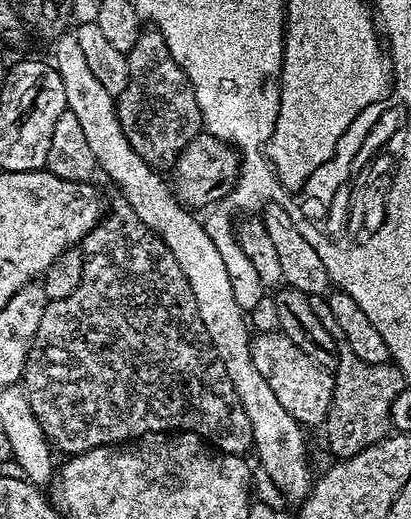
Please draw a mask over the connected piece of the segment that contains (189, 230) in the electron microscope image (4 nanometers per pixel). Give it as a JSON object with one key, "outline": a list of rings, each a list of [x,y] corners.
{"outline":[[[60,33],[54,42],[53,65],[55,71],[61,76],[61,84],[65,84],[67,109],[71,110],[73,116],[77,116],[77,121],[81,123],[81,129],[85,131],[89,149],[93,152],[98,169],[104,170],[123,189],[122,201],[130,206],[131,211],[167,245],[169,252],[173,252],[173,260],[177,260],[177,264],[181,264],[181,272],[185,272],[185,280],[189,280],[193,300],[197,300],[197,312],[201,316],[201,324],[205,324],[205,332],[209,336],[221,364],[225,364],[225,372],[229,376],[229,380],[233,380],[233,388],[245,408],[245,416],[249,416],[253,454],[259,457],[258,469],[267,474],[272,484],[280,490],[284,499],[302,500],[306,498],[313,485],[313,473],[311,474],[311,466],[307,463],[307,446],[303,443],[304,429],[297,419],[289,416],[289,412],[285,412],[285,408],[281,408],[277,396],[273,396],[273,388],[269,388],[269,384],[265,384],[265,376],[261,376],[261,372],[257,372],[257,367],[253,364],[251,355],[253,334],[249,329],[249,318],[237,304],[237,296],[233,296],[233,284],[229,284],[229,272],[225,272],[225,260],[221,260],[221,252],[217,252],[217,244],[213,244],[206,225],[200,219],[198,222],[195,219],[198,217],[175,197],[172,187],[168,183],[167,186],[163,183],[163,178],[159,175],[162,173],[156,167],[149,165],[133,149],[131,141],[125,136],[125,132],[119,124],[119,117],[115,112],[116,99],[109,92],[105,92],[103,85],[93,77],[93,71],[86,63],[85,55],[82,54],[74,33]]]}

